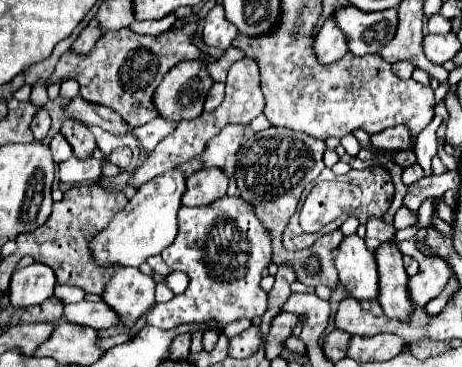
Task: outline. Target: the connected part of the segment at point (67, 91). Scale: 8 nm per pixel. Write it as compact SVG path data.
M66 79L66 81L62 83L62 87L60 87L60 95L62 95L64 99L74 99L74 97L79 94L79 87L78 81Z

